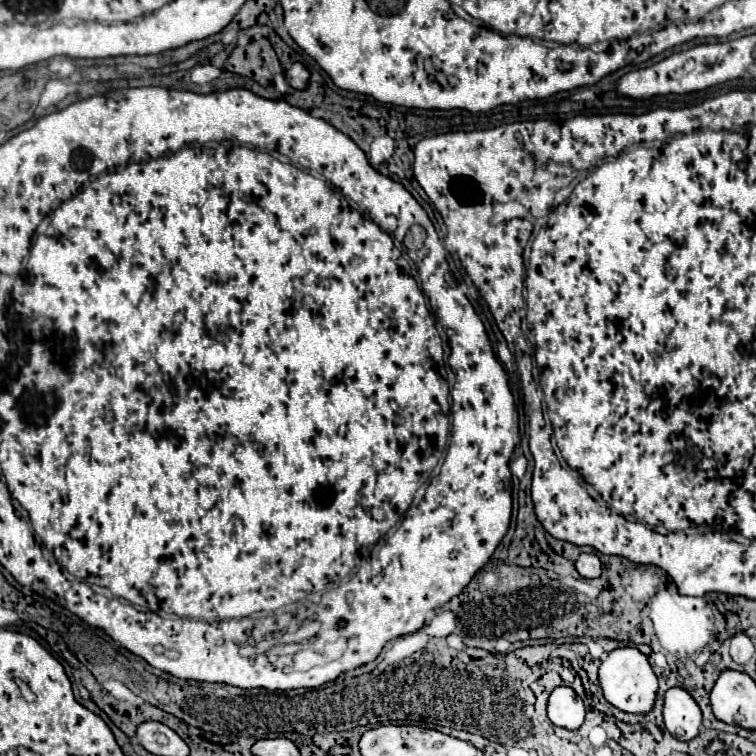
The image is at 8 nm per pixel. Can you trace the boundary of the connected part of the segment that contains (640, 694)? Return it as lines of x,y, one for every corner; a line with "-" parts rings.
624,646
624,648
616,648
616,650
608,652
606,658
600,662
598,678
600,678
600,686
604,690
604,698
618,710
624,710
630,714
646,714
652,710
654,700
656,700
658,680
656,680
656,674
654,674
648,658
638,648

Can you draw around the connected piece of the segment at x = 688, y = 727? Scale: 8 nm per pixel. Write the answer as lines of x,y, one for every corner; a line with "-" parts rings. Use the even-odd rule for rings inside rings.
670,688
664,696
664,724
678,740
692,740
702,726
702,712
684,688

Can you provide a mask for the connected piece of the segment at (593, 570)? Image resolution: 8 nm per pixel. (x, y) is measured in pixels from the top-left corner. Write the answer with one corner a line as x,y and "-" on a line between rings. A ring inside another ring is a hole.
580,554
576,560
576,570
584,578
598,578
602,574
600,570
600,558
596,554

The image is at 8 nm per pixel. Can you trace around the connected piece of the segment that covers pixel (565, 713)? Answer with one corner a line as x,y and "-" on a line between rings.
558,686
548,698
548,718
562,728
578,730
584,722
582,698
570,686

